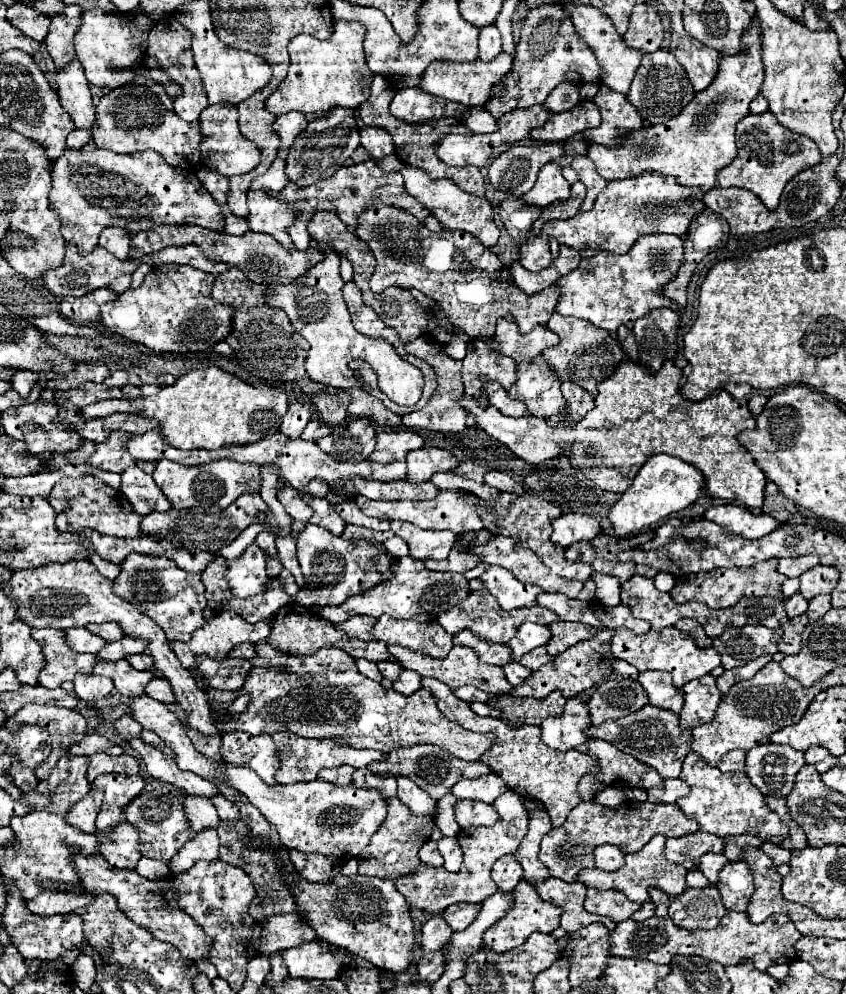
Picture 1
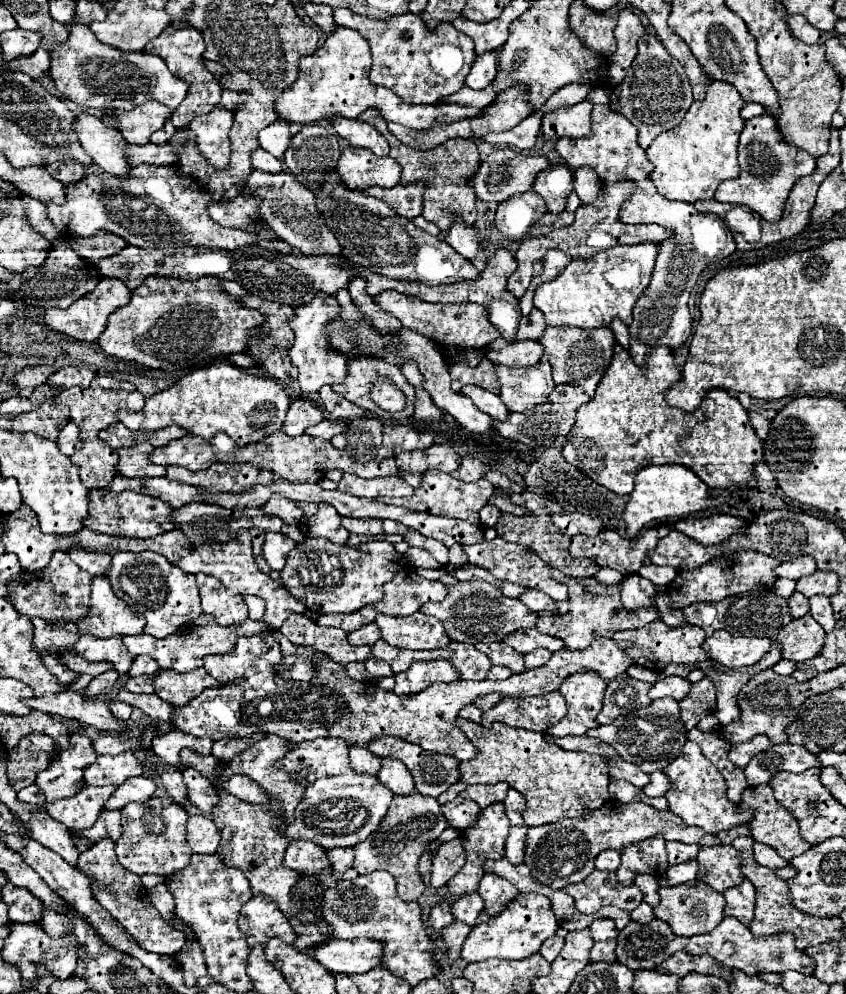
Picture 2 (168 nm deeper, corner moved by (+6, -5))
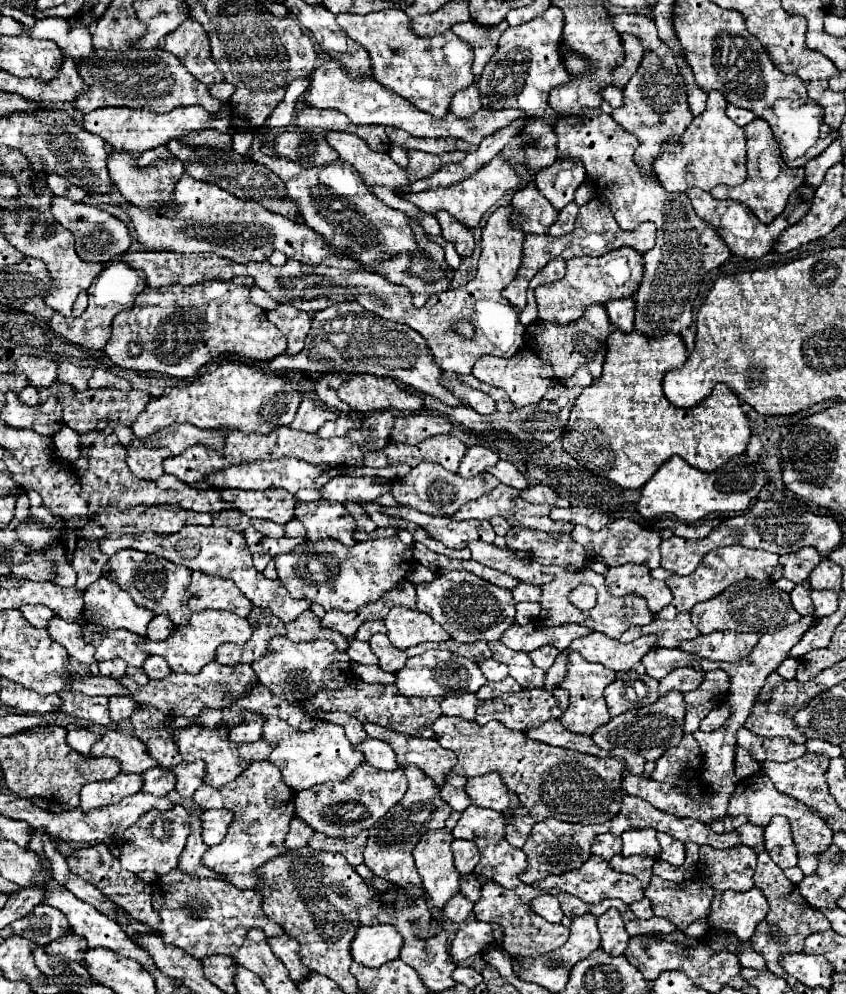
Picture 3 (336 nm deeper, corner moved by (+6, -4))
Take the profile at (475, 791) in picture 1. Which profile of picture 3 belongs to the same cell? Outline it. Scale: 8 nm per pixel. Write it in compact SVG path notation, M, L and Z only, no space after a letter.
M487 773L477 779L469 779L465 793L477 807L489 807L493 811L505 811L509 807L509 793L503 785L499 773Z

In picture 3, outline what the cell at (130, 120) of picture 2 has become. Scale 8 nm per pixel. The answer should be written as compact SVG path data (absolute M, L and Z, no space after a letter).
M105 107L105 109L87 113L83 117L83 129L101 137L115 151L125 151L125 153L139 157L143 151L155 149L159 145L167 145L171 139L181 139L185 135L191 135L191 133L203 131L203 129L215 129L215 131L231 135L233 119L211 115L203 107L185 107L185 109L169 111L165 115L155 115L151 111L129 111L129 109L121 109L121 107Z

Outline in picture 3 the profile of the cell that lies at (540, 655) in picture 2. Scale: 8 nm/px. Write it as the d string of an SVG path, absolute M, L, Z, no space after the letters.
M543 645L543 647L539 647L539 649L535 649L535 651L529 653L531 661L533 661L537 667L541 667L543 671L547 671L547 669L555 663L555 657L557 657L557 655L559 655L559 649L555 649L555 647L551 647L551 645Z

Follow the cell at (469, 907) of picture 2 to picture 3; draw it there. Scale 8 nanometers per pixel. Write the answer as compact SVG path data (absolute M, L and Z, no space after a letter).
M469 873L469 875L463 875L461 877L461 893L471 899L473 903L479 899L479 891L481 891L481 883L477 879L475 873Z

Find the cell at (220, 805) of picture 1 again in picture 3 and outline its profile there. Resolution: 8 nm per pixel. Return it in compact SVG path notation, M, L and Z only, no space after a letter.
M201 759L193 763L179 763L179 765L173 765L173 773L177 775L177 787L175 787L177 793L181 797L193 797L193 793L203 783L205 763Z

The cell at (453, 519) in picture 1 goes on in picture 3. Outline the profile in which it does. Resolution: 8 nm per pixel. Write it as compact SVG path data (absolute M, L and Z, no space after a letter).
M425 461L425 463L417 465L417 467L413 467L403 479L399 479L393 485L391 491L393 491L393 497L401 505L407 505L407 507L413 507L417 511L431 513L431 515L439 515L439 517L451 517L451 515L455 515L459 511L459 507L463 503L493 491L497 485L499 485L499 481L489 473L481 473L481 475L465 479L459 473L443 469L439 463L427 463Z

